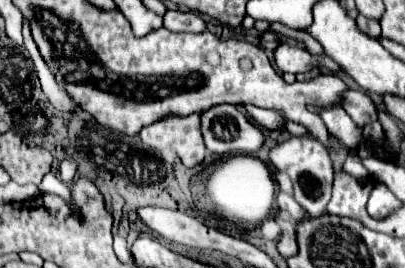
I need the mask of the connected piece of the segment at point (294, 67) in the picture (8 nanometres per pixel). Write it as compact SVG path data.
M280 44L274 52L276 64L282 72L308 72L310 68L326 68L332 74L344 74L344 70L330 60L330 56L316 56L310 54L306 48L298 44Z

